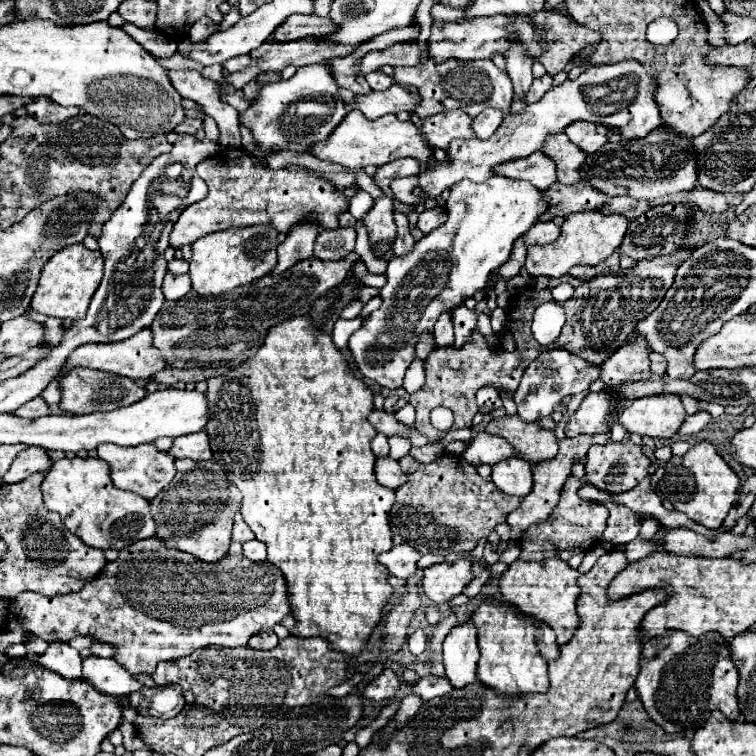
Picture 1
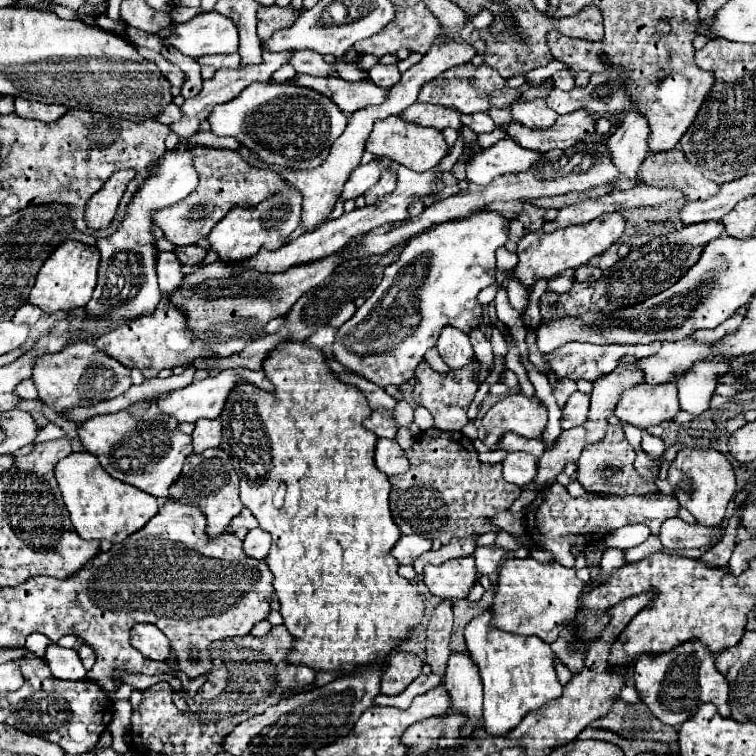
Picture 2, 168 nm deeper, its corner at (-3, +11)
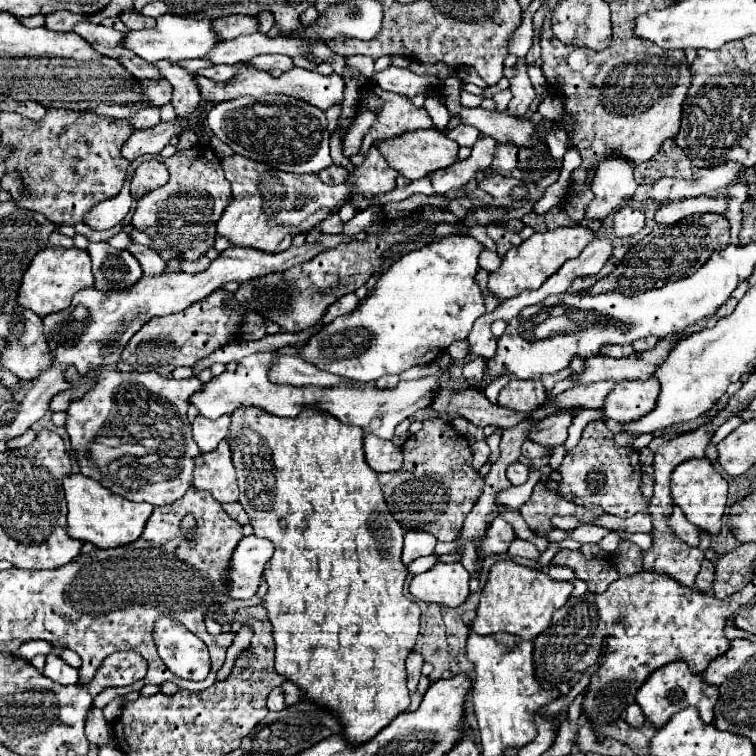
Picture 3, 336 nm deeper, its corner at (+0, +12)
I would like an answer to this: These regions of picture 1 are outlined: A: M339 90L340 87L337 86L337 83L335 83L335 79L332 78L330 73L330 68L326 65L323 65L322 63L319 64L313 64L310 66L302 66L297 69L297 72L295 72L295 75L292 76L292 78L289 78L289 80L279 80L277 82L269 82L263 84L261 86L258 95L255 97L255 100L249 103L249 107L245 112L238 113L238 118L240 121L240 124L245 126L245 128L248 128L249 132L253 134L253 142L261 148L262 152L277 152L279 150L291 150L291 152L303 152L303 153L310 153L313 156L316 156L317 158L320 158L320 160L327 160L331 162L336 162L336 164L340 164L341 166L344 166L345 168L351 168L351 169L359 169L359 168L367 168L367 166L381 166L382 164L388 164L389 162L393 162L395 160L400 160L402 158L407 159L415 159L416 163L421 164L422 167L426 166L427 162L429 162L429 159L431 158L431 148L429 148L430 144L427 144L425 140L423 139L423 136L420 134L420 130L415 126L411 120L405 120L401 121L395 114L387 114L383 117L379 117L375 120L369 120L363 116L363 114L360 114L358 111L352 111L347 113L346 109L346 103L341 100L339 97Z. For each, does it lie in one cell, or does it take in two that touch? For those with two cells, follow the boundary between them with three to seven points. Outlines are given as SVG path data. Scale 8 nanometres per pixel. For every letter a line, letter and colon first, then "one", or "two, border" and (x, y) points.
A: two, border (347, 113), (330, 136), (324, 142), (316, 143), (310, 152)

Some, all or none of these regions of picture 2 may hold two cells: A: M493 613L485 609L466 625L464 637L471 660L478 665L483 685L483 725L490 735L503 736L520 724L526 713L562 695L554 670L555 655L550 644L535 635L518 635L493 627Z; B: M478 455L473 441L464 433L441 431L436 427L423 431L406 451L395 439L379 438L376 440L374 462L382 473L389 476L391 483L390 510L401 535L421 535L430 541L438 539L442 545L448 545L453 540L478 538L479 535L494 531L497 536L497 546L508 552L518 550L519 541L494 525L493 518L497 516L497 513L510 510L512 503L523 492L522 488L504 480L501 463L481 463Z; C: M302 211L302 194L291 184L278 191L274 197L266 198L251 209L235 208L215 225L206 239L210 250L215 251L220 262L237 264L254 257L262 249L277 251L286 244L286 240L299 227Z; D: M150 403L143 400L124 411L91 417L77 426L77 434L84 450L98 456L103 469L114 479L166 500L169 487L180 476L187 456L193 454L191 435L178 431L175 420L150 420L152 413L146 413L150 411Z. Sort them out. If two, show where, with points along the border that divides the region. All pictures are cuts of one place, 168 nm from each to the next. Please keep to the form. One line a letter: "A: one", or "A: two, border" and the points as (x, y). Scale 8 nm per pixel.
A: one
B: two, border (405, 451), (408, 468), (404, 472), (389, 476)
C: one
D: one

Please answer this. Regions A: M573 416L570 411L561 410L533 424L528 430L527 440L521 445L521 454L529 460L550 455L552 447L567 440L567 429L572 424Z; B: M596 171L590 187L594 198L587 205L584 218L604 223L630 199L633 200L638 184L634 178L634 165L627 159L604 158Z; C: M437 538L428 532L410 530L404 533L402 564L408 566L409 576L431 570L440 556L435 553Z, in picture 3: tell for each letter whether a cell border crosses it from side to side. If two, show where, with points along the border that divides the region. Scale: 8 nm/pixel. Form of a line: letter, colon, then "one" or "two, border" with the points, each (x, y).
A: two, border (527, 439), (544, 445), (550, 450)
B: one
C: two, border (434, 553), (419, 557), (408, 567)

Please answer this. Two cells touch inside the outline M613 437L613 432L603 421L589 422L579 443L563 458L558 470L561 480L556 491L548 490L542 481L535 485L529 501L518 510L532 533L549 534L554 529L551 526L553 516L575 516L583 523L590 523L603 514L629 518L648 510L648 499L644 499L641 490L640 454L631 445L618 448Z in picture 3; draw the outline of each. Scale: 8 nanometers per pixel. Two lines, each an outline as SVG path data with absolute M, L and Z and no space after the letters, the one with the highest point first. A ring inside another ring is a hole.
M603 421L589 422L581 433L581 440L566 452L559 467L561 480L556 492L564 500L590 509L601 508L604 514L618 518L629 518L637 512L648 510L648 499L644 499L641 490L642 465L640 454L631 445L618 448L614 444L614 434Z
M542 481L535 485L529 501L523 504L523 507L518 511L525 519L530 531L543 536L554 529L551 526L553 516L575 516L583 523L590 523L590 520L598 519L604 514L601 508L587 509L564 500L558 492L548 490L546 483Z

